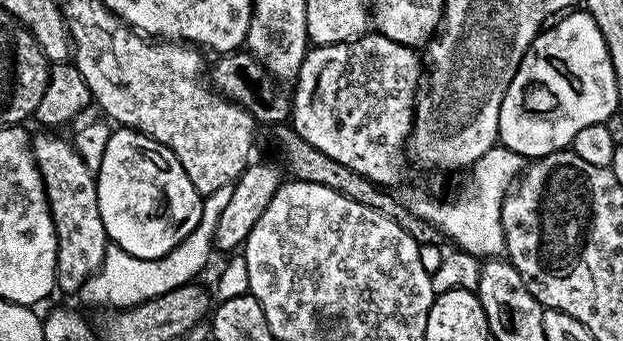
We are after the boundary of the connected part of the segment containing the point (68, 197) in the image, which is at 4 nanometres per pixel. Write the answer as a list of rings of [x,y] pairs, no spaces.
[[[40,132],[31,139],[32,155],[36,157],[36,167],[44,181],[44,191],[48,197],[48,207],[54,220],[56,239],[58,240],[58,260],[56,261],[56,285],[62,291],[79,291],[84,281],[99,270],[108,252],[110,239],[102,224],[102,212],[98,212],[98,192],[96,191],[96,176],[93,170],[82,160],[75,145],[64,138],[59,138],[56,132]]]

